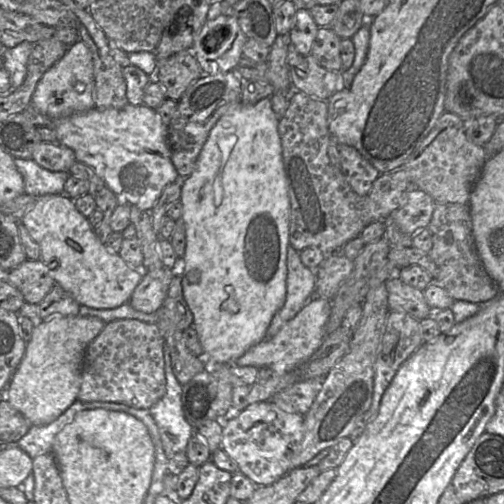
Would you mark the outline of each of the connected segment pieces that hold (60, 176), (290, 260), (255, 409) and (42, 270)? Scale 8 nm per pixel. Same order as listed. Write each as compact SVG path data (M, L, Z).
M14 158L14 163L24 180L24 193L33 196L65 194L68 172L52 172L32 159Z
M291 245L287 251L286 300L275 313L266 332L265 339L274 337L282 326L310 301L315 293L315 271L306 267L300 260L300 254Z
M272 401L250 404L236 417L226 418L223 421L221 448L237 463L239 472L251 479L258 487L270 485L291 470L291 461L297 455L304 435L304 416L286 412Z
M27 259L9 270L7 282L22 293L26 303L39 305L55 285L50 269L53 270L57 264L57 261L46 265L40 259Z

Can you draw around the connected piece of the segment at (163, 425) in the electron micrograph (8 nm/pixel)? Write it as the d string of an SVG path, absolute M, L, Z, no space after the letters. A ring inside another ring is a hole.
M164 342L166 393L149 410L160 433L163 450L168 459L186 452L189 439L195 429L185 418L182 405L183 385L173 373L171 356Z

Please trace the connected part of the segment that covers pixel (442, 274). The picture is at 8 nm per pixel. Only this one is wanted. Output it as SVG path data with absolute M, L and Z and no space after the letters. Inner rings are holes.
M436 203L427 228L433 242L429 255L439 268L433 281L447 290L454 300L484 304L499 295L497 283L487 273L479 256L468 203Z

